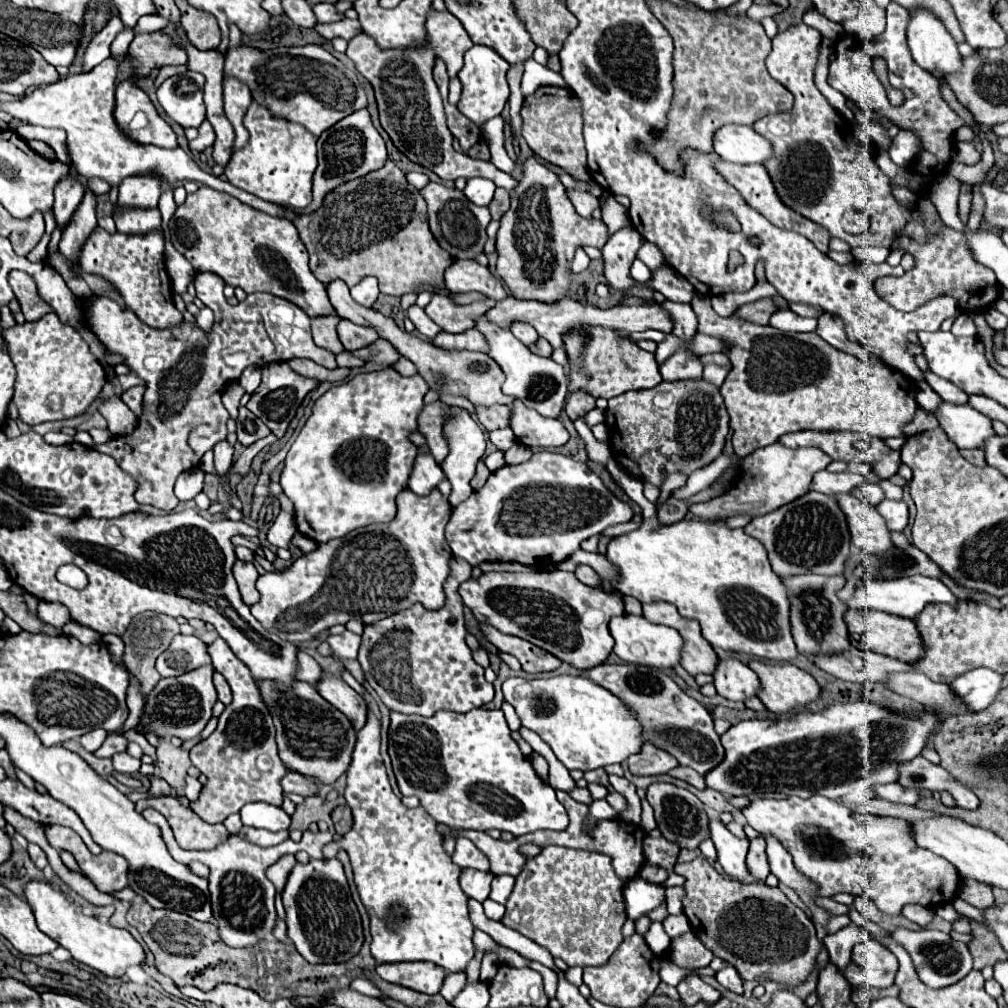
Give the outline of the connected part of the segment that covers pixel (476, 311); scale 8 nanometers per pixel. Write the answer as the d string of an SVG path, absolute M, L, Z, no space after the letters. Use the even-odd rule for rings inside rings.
M431 292L431 302L425 306L427 316L439 324L447 332L465 332L473 326L473 318L485 314L496 302L487 299L483 302L473 302L473 304L457 304L451 296Z

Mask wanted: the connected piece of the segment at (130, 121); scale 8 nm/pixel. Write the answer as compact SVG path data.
M123 80L117 86L115 120L135 142L161 148L179 146L173 128L159 116L149 96L131 80Z

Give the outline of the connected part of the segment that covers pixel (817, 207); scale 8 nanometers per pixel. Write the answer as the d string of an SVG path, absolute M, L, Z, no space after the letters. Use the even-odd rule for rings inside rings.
M795 24L775 34L773 50L767 56L769 74L795 96L791 110L769 114L753 124L761 136L773 142L775 154L765 162L765 168L781 200L801 216L825 226L831 236L845 240L851 248L883 246L909 252L915 258L915 266L909 272L901 278L879 278L875 282L877 294L893 308L913 312L917 306L929 302L929 298L949 294L959 302L961 312L985 312L1001 296L1001 286L993 272L975 262L963 233L943 224L937 234L929 234L917 204L903 204L885 190L889 178L877 170L875 148L865 148L857 140L851 140L843 128L843 118L815 86L819 42L821 34L815 28ZM849 208L861 210L869 218L869 232L855 236L841 228L839 220Z

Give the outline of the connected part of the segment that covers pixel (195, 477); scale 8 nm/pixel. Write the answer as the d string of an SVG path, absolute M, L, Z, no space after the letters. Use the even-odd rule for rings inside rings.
M195 466L195 468L187 470L185 474L181 474L177 478L177 484L175 484L177 498L179 500L195 498L203 490L203 478L205 478L205 472L199 466Z

